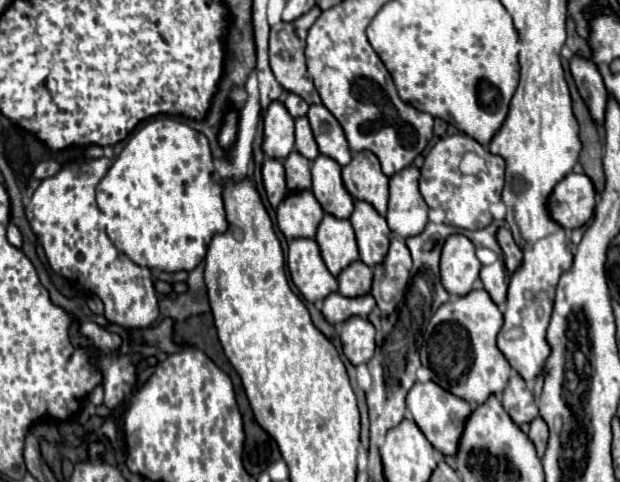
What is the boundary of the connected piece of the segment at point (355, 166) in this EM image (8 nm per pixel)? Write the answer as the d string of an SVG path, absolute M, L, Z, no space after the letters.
M364 150L352 156L352 162L342 168L346 190L364 202L370 202L380 216L388 208L388 176L382 172L376 154Z

